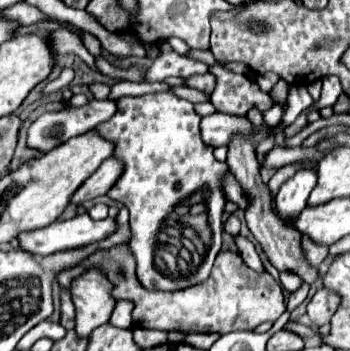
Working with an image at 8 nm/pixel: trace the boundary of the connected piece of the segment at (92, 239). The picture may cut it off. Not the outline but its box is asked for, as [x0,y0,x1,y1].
[18,213,116,257]

